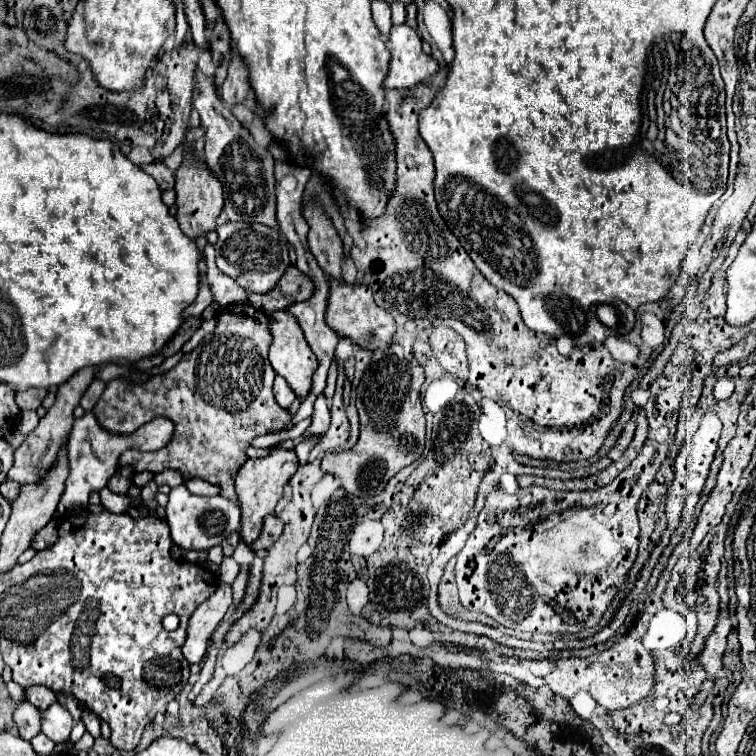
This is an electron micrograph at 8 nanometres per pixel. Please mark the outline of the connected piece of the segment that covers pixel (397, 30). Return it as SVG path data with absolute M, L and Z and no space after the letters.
M408 24L392 26L388 50L390 50L390 66L384 88L406 90L420 84L424 78L432 76L438 70L434 58L422 52L422 40L418 32Z

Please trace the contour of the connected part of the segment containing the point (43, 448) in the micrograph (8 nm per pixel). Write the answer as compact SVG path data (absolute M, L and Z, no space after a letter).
M82 368L78 370L74 376L70 376L70 380L66 380L66 384L60 384L58 386L58 392L56 392L56 402L54 406L46 412L46 416L38 422L38 426L28 434L28 438L22 442L22 446L14 452L14 464L8 472L8 480L16 480L20 484L30 484L30 482L38 482L40 480L40 470L48 470L54 460L56 460L56 454L62 446L62 442L68 438L70 434L70 428L72 428L72 422L74 422L74 408L78 406L82 394L86 392L86 388L90 386L90 382L94 380L96 376L96 368Z

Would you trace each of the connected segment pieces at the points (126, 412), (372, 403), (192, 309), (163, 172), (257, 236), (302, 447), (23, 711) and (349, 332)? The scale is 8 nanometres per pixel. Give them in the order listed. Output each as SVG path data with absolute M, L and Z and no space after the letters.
M232 304L226 306L218 318L216 328L204 336L204 340L188 354L182 356L182 360L168 370L166 374L152 376L146 380L146 384L136 384L124 378L114 378L108 382L102 398L98 400L94 412L100 418L100 424L106 430L112 432L134 432L142 424L150 422L156 416L164 416L174 422L174 434L170 442L156 450L156 452L138 452L128 450L120 456L120 466L132 466L136 472L150 470L154 474L174 468L180 470L184 480L188 478L204 478L210 484L218 484L222 488L222 496L228 500L234 500L234 478L238 468L248 460L246 448L250 446L250 440L258 434L268 434L282 430L290 424L292 414L288 410L280 408L272 394L272 382L274 382L274 370L268 360L268 348L270 348L270 330L268 330L268 314L254 308L252 304Z
M384 356L372 362L356 388L356 408L360 414L360 438L350 450L326 452L322 470L338 476L342 488L358 498L370 498L384 490L388 480L420 458L424 450L426 420L420 404L424 368L412 360Z
M202 282L196 300L194 300L194 302L192 302L192 304L190 304L182 314L184 314L184 318L188 318L188 316L200 316L200 314L210 306L210 304L212 304L212 292L210 292L208 284Z
M162 160L146 164L146 166L142 166L142 170L158 182L160 190L172 190L174 188L174 172Z
M224 222L222 226L216 228L216 232L218 232L216 264L220 272L236 280L246 292L260 292L260 294L270 292L278 284L284 270L290 266L288 242L274 228L248 222Z
M310 436L308 440L302 440L298 446L296 446L296 456L300 460L300 464L306 464L308 462L308 456L310 456L310 450L320 442L318 436Z
M28 700L20 702L14 710L14 722L24 740L32 740L40 732L40 710L32 706Z
M328 278L328 284L330 284L330 296L326 308L326 324L338 336L348 336L362 348L388 350L392 336L396 332L396 322L384 308L376 306L372 298L372 290L366 284L346 284L344 280L336 280L336 278Z

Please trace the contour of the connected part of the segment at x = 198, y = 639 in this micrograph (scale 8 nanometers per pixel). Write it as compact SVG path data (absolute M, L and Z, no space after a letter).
M220 584L216 592L196 608L196 612L190 618L186 644L182 646L184 658L190 664L196 664L202 660L202 656L206 654L210 634L214 632L214 628L224 618L230 606L232 606L232 586Z

